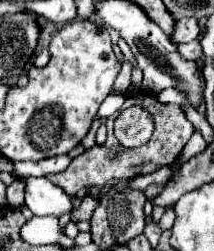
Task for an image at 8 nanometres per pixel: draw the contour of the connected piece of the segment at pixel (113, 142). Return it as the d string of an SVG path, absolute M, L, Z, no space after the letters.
M139 90L135 96L127 96L123 108L129 108L133 104L145 106L155 118L155 132L153 132L153 136L151 136L151 140L147 144L143 144L141 148L125 148L125 146L121 146L117 142L117 138L113 136L113 120L115 120L115 116L109 116L107 122L105 122L107 130L109 130L107 142L105 144L95 144L93 148L85 150L81 156L73 158L71 164L67 166L67 170L57 172L57 174L49 174L47 178L53 184L61 186L71 196L75 196L79 190L87 188L87 194L97 198L99 192L103 190L103 186L109 180L113 180L113 178L135 178L139 174L149 174L149 172L155 172L157 168L161 168L165 164L171 164L179 156L179 152L183 150L187 140L191 138L191 134L195 130L193 124L187 120L185 112L179 106L161 104L153 94L149 94L145 90Z

